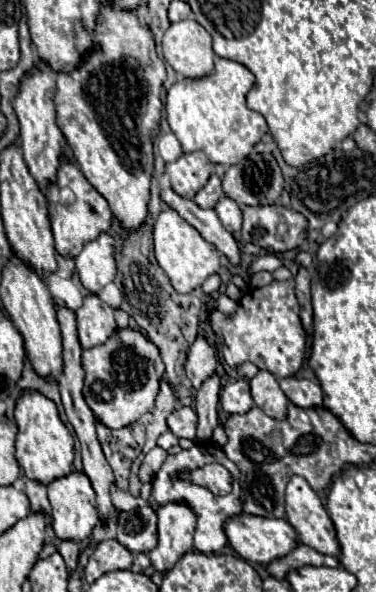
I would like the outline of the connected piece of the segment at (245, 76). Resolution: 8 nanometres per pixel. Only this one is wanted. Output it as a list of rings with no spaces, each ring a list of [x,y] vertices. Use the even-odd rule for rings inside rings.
[[[216,56],[214,64],[208,76],[180,80],[168,90],[166,118],[184,152],[202,150],[214,164],[232,166],[252,152],[268,128],[266,120],[246,106],[246,94],[254,84],[254,74],[234,60]]]

